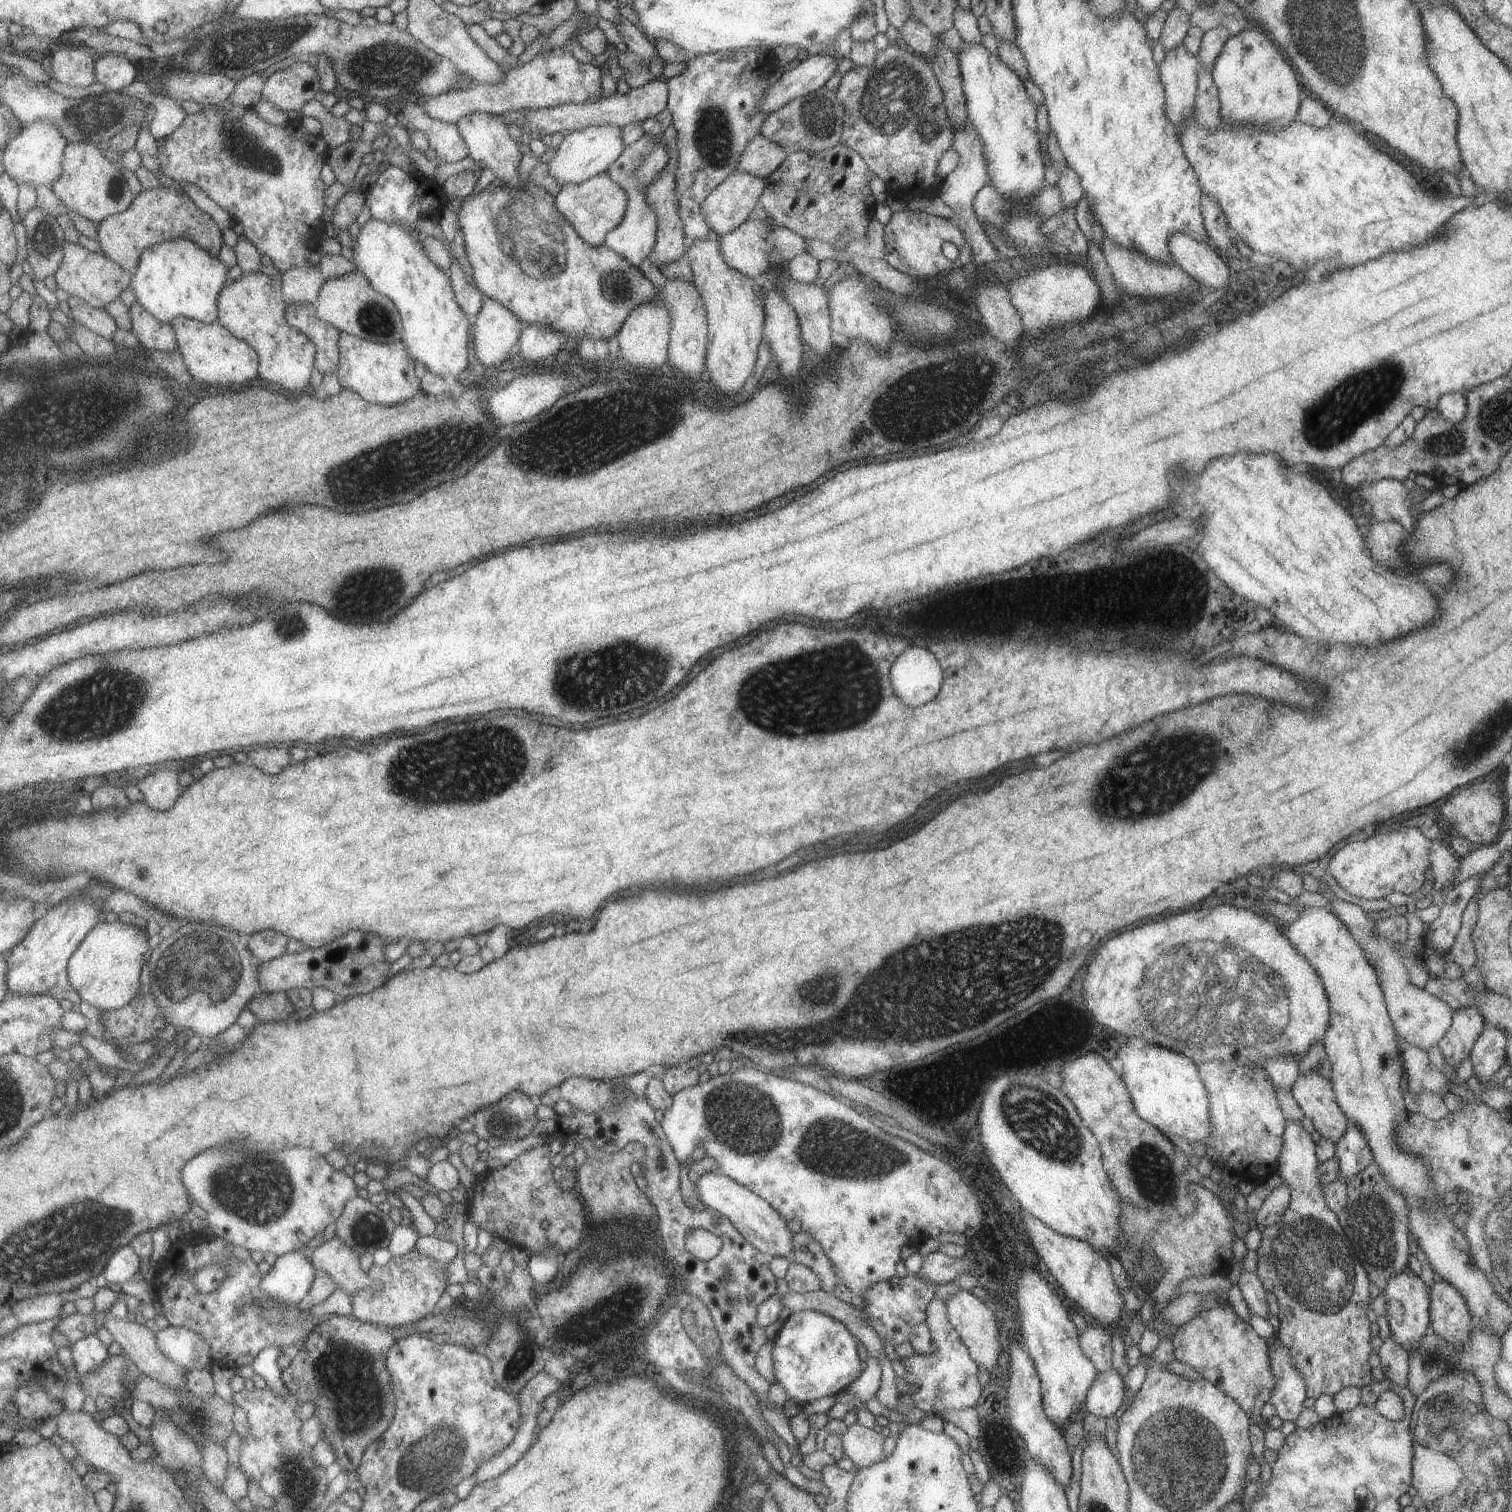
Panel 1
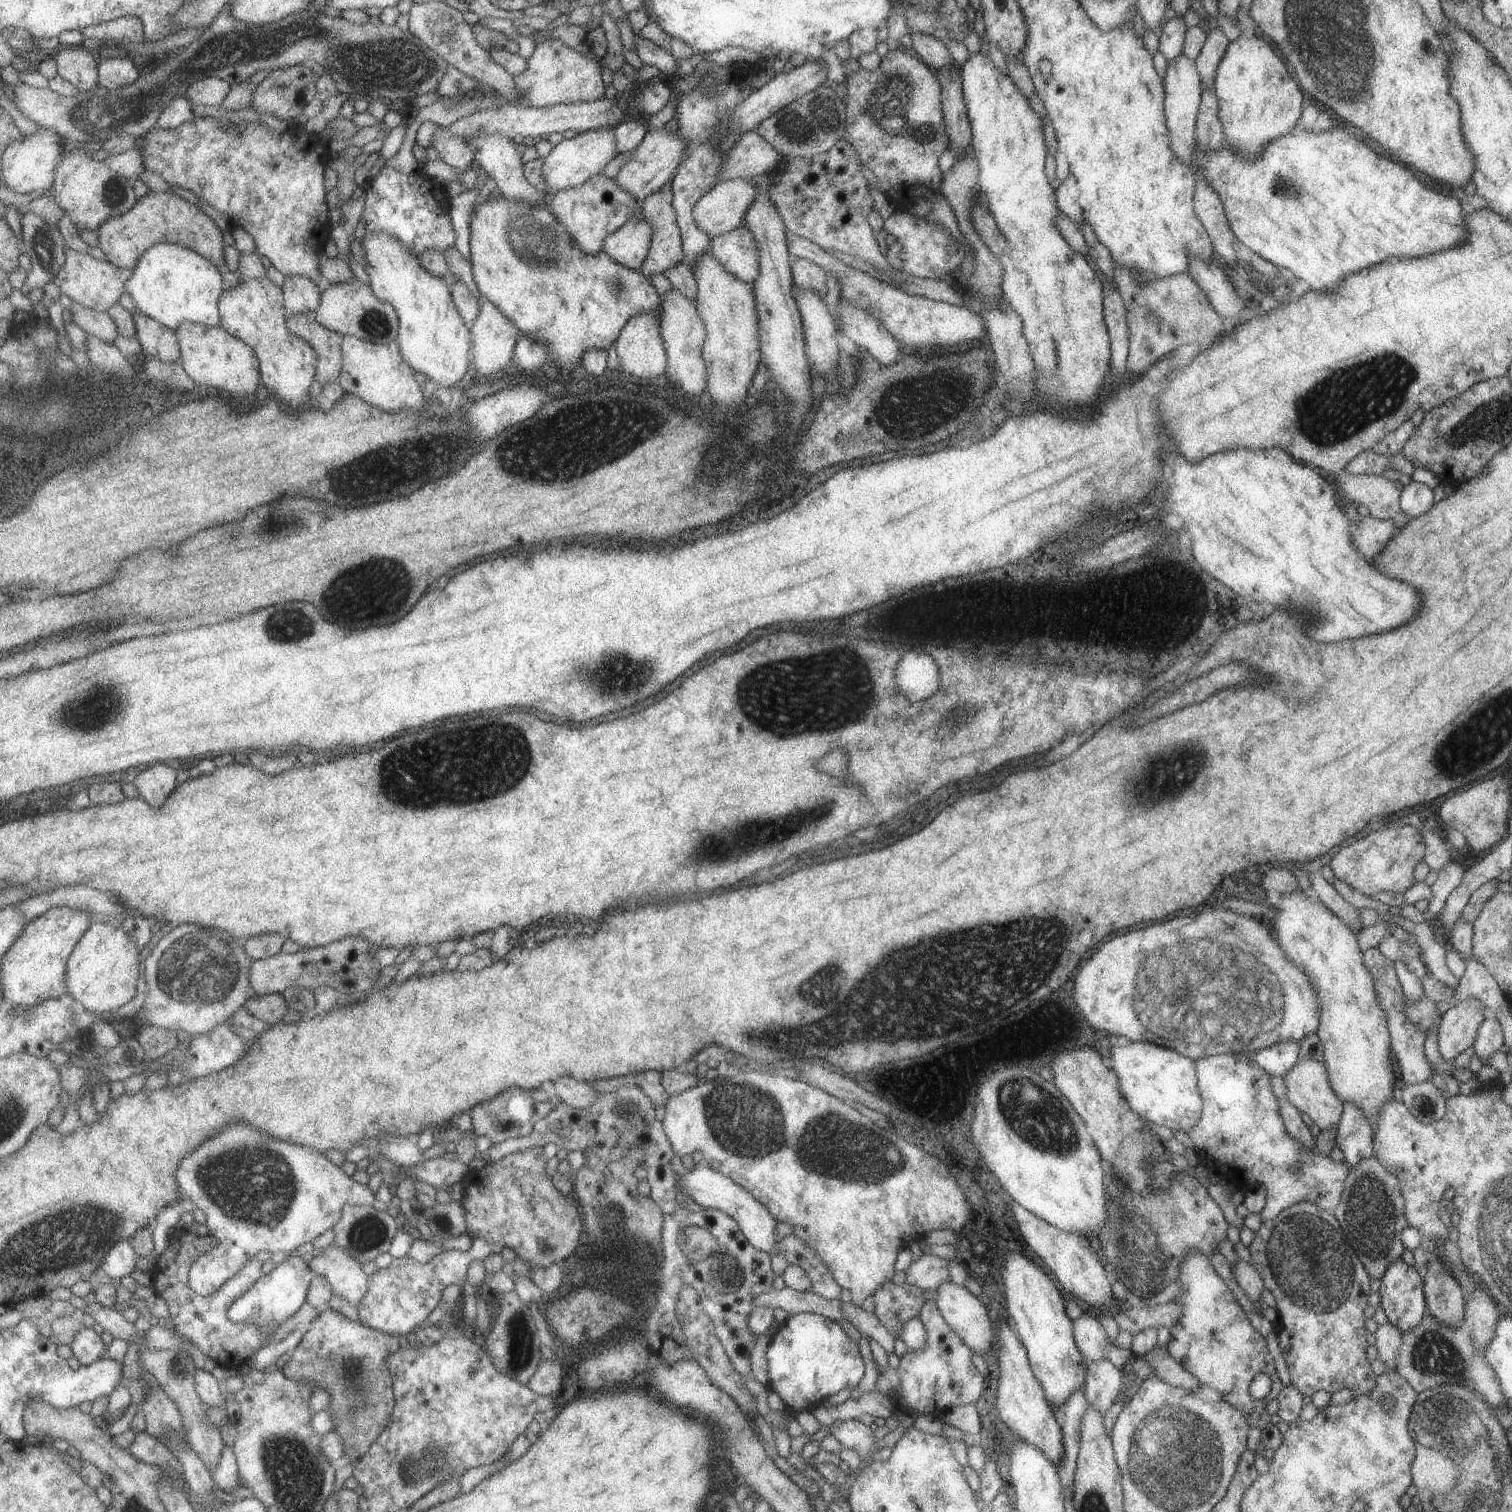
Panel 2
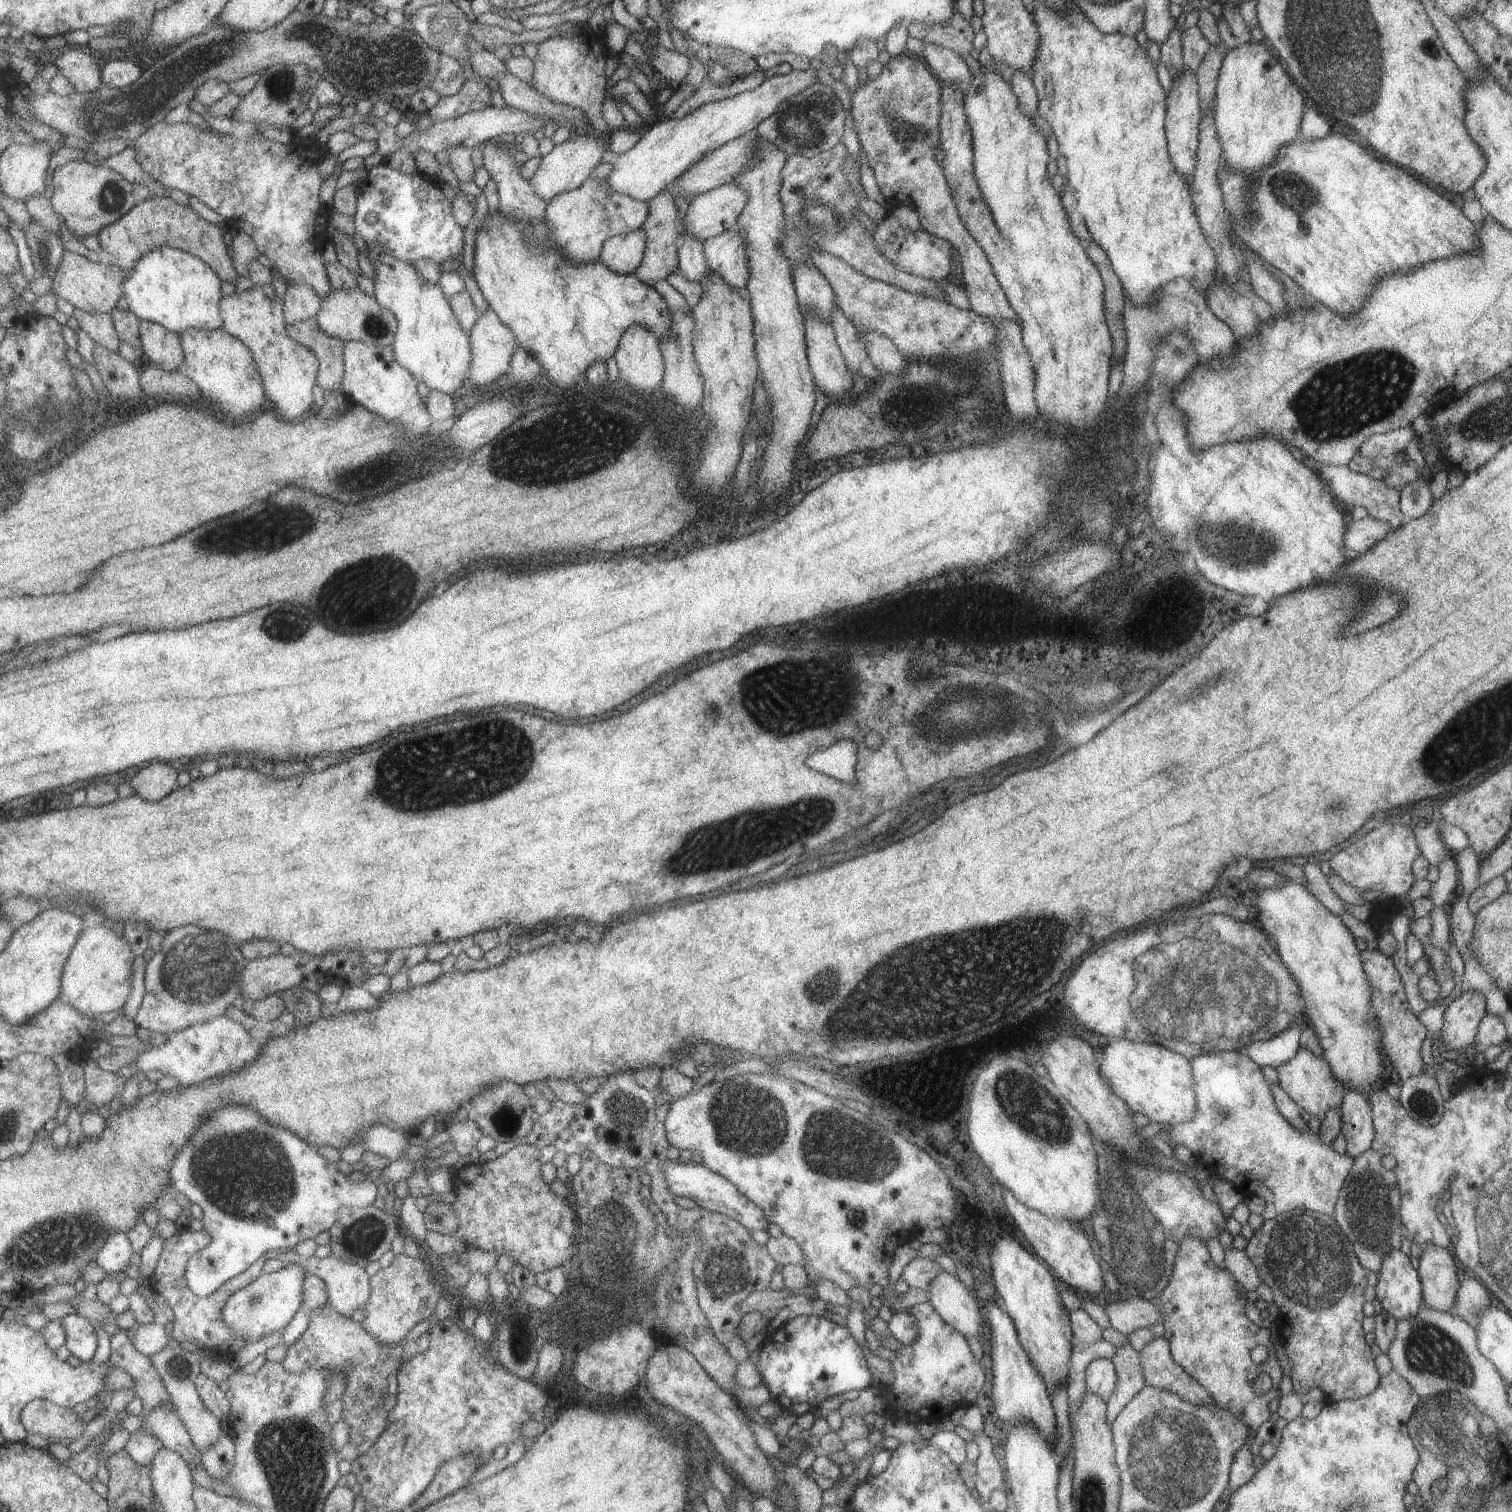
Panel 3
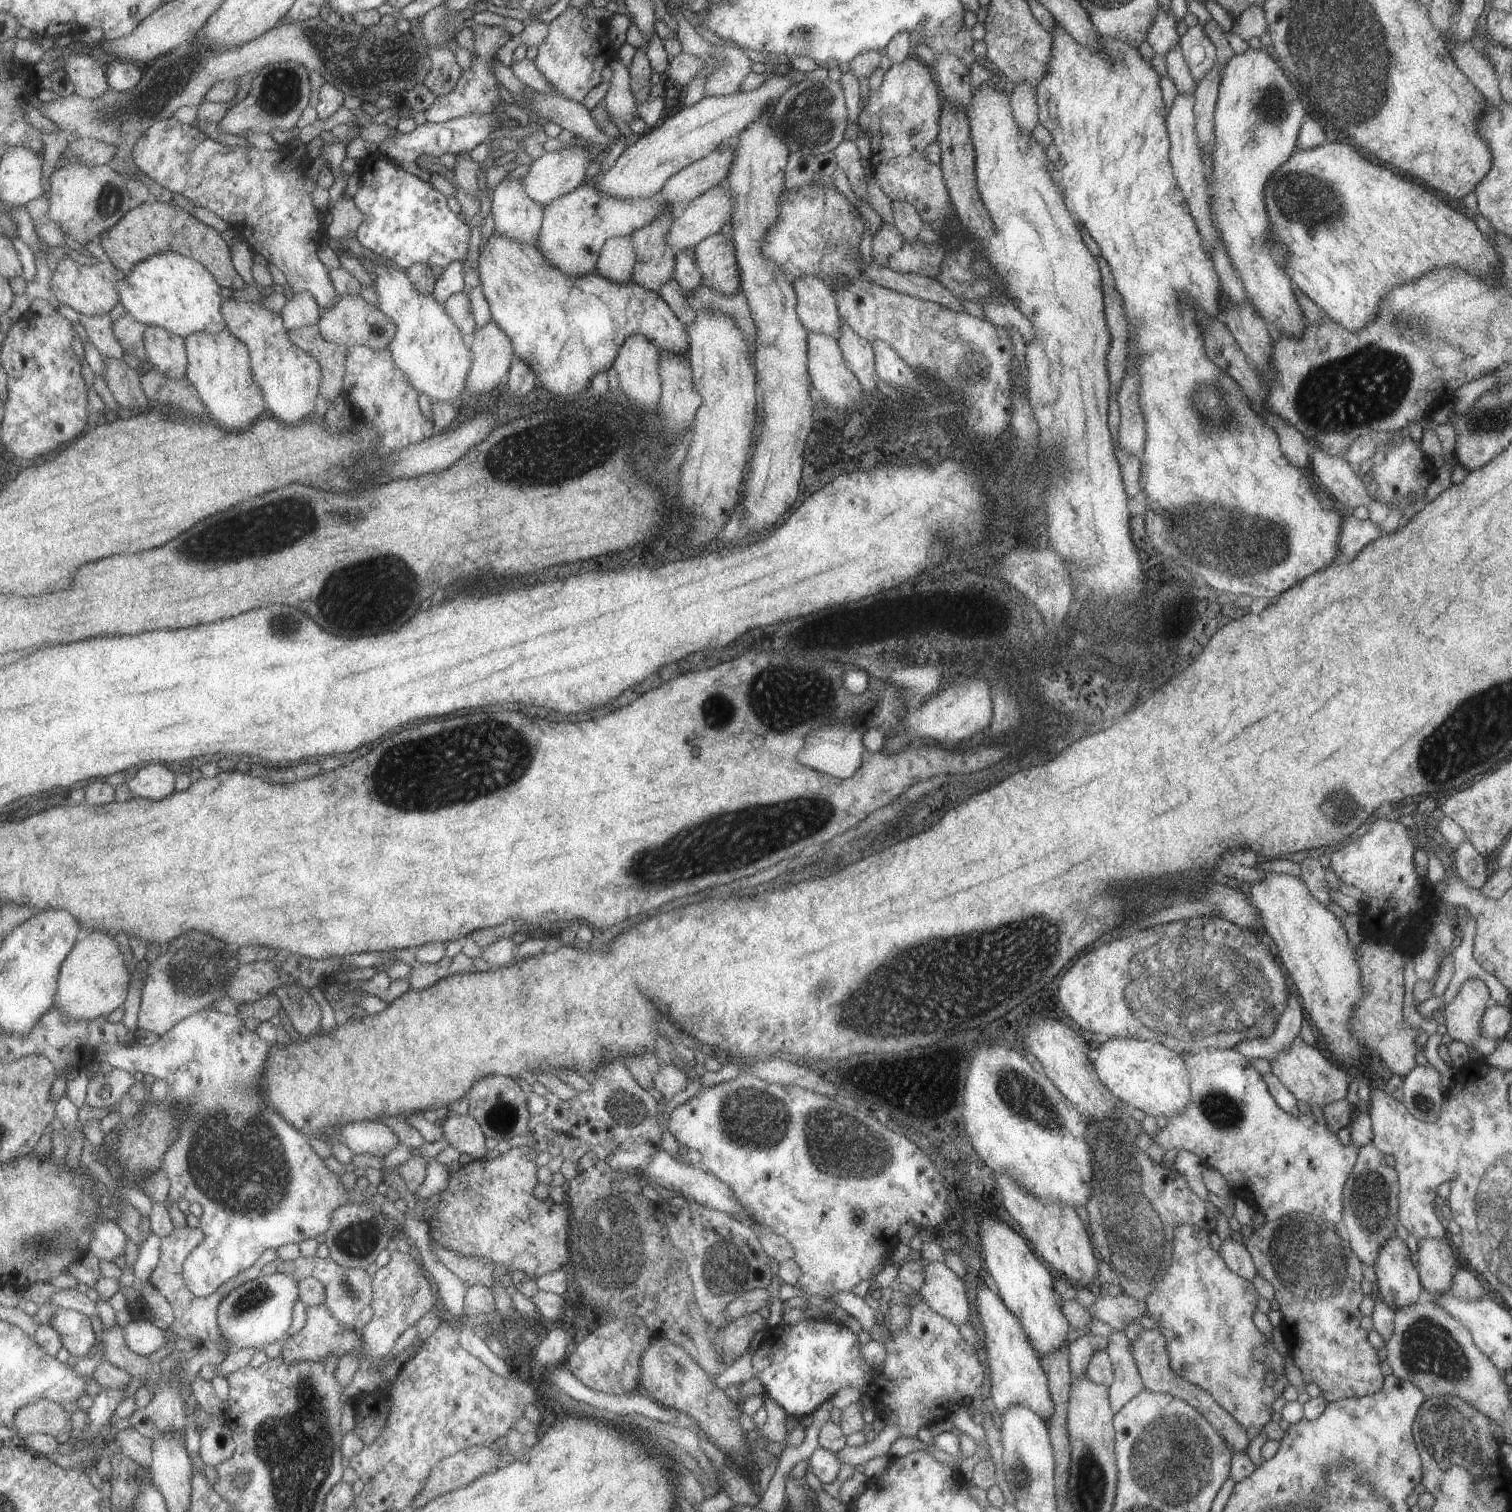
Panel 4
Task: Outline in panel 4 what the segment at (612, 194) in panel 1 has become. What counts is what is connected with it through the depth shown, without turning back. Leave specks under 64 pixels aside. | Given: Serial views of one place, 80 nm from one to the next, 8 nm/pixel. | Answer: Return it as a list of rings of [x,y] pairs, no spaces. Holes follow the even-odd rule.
[[[581,184],[572,192],[555,198],[543,207],[537,248],[541,258],[559,272],[579,278],[595,271],[595,264],[603,242],[612,237],[630,236],[635,230],[651,224],[663,212],[671,213],[668,204],[657,194],[650,198],[621,200],[595,192],[594,184]]]

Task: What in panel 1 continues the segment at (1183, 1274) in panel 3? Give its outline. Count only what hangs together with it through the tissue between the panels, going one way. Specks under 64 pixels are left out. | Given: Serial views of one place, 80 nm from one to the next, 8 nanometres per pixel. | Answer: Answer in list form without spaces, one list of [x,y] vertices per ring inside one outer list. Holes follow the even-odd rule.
[[[1215,1307],[1199,1313],[1197,1316],[1190,1318],[1185,1324],[1179,1325],[1176,1328],[1175,1334],[1172,1336],[1171,1340],[1172,1352],[1175,1359],[1179,1360],[1179,1362],[1192,1366],[1195,1371],[1203,1376],[1203,1379],[1211,1382],[1211,1384],[1214,1384],[1219,1390],[1228,1394],[1245,1411],[1247,1416],[1252,1416],[1254,1419],[1259,1417],[1261,1421],[1269,1422],[1267,1420],[1263,1420],[1259,1415],[1261,1407],[1265,1404],[1265,1402],[1268,1402],[1268,1398],[1270,1397],[1272,1388],[1274,1387],[1274,1376],[1270,1373],[1269,1368],[1268,1346],[1266,1345],[1266,1340],[1259,1337],[1255,1331],[1253,1331],[1253,1328],[1249,1325],[1249,1323],[1240,1320],[1235,1315],[1235,1312],[1231,1309],[1231,1307]]]

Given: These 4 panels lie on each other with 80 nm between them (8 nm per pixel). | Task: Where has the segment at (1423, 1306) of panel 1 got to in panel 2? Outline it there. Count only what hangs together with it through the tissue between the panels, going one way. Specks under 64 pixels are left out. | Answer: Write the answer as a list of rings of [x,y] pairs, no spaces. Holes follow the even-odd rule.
[[[1399,1258],[1387,1266],[1379,1282],[1377,1293],[1387,1320],[1400,1334],[1415,1328],[1426,1310],[1423,1281],[1419,1274]]]

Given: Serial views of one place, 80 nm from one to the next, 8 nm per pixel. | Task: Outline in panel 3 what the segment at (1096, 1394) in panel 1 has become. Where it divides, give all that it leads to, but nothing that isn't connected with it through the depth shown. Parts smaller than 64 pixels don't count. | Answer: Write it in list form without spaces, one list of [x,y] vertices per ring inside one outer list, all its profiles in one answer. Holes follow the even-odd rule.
[[[1102,1357],[1091,1360],[1085,1368],[1084,1384],[1086,1390],[1091,1390],[1107,1403],[1111,1390],[1115,1388],[1115,1370],[1111,1360]]]

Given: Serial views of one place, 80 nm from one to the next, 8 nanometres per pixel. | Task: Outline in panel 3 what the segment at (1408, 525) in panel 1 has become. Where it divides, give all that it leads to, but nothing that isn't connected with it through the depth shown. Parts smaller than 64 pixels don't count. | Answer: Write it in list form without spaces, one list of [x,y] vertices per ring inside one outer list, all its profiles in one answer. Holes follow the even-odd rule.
[[[1318,463],[1310,464],[1316,470],[1321,480],[1328,484],[1335,498],[1342,500],[1345,504],[1352,507],[1363,506],[1369,516],[1387,522],[1393,529],[1396,529],[1405,521],[1398,505],[1400,491],[1396,488],[1387,486],[1381,479],[1373,479],[1369,478],[1368,475],[1353,472],[1349,470],[1347,465],[1333,466],[1324,465],[1323,463],[1320,465]]]

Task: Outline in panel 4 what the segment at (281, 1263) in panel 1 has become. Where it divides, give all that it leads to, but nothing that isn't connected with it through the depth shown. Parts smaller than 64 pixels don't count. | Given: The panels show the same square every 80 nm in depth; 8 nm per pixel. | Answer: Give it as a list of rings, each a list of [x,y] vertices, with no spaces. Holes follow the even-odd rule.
[[[276,1272],[271,1276],[262,1275],[260,1278],[251,1280],[231,1292],[230,1296],[223,1300],[219,1306],[219,1326],[225,1341],[235,1349],[262,1348],[273,1343],[282,1343],[287,1337],[287,1331],[293,1322],[293,1308],[295,1302],[300,1300],[299,1280],[291,1274]]]

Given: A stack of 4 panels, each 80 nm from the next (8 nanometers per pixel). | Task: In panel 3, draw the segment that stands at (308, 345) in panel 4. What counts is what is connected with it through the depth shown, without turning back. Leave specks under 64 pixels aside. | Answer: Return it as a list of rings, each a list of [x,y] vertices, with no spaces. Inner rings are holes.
[[[317,317],[309,318],[305,322],[299,324],[291,324],[288,326],[289,336],[295,342],[303,344],[310,348],[319,357],[320,369],[318,376],[318,386],[327,391],[342,390],[343,379],[346,375],[346,360],[345,360],[345,343],[341,338],[333,338],[329,336],[321,326],[319,326]]]

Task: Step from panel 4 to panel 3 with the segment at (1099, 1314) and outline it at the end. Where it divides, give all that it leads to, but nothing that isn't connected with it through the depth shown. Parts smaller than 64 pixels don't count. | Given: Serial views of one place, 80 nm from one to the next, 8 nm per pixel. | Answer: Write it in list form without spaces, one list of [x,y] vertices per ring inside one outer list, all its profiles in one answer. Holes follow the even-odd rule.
[[[1130,1297],[1111,1304],[1102,1300],[1101,1305],[1111,1327],[1124,1335],[1137,1328],[1153,1327],[1163,1320],[1163,1314],[1149,1299]]]

